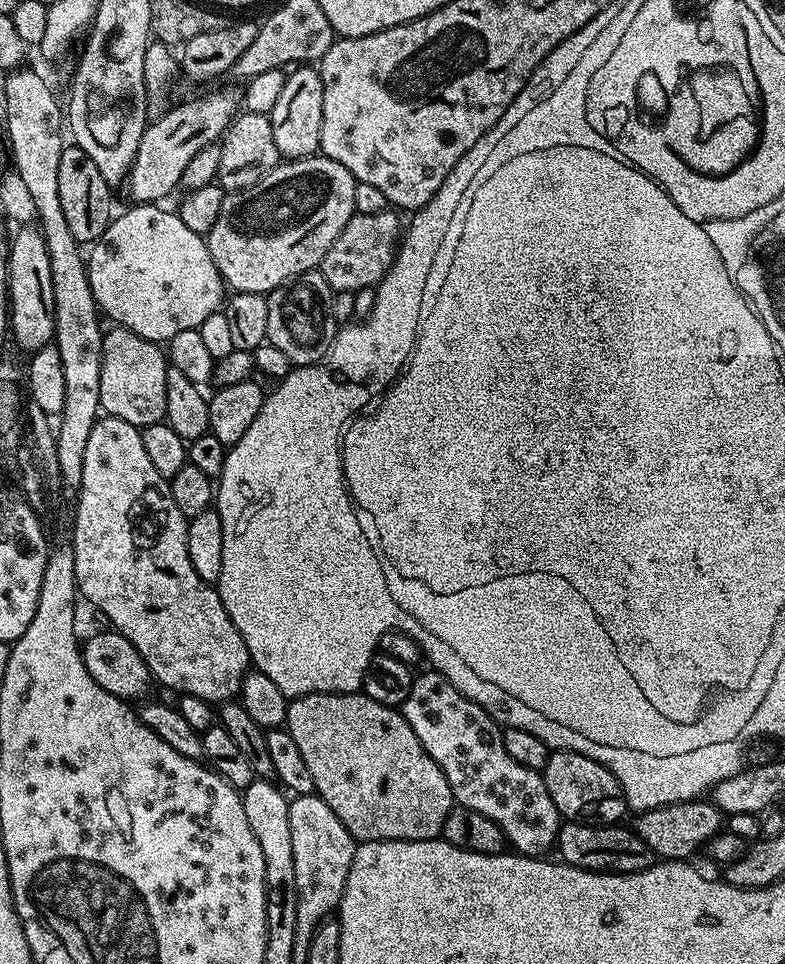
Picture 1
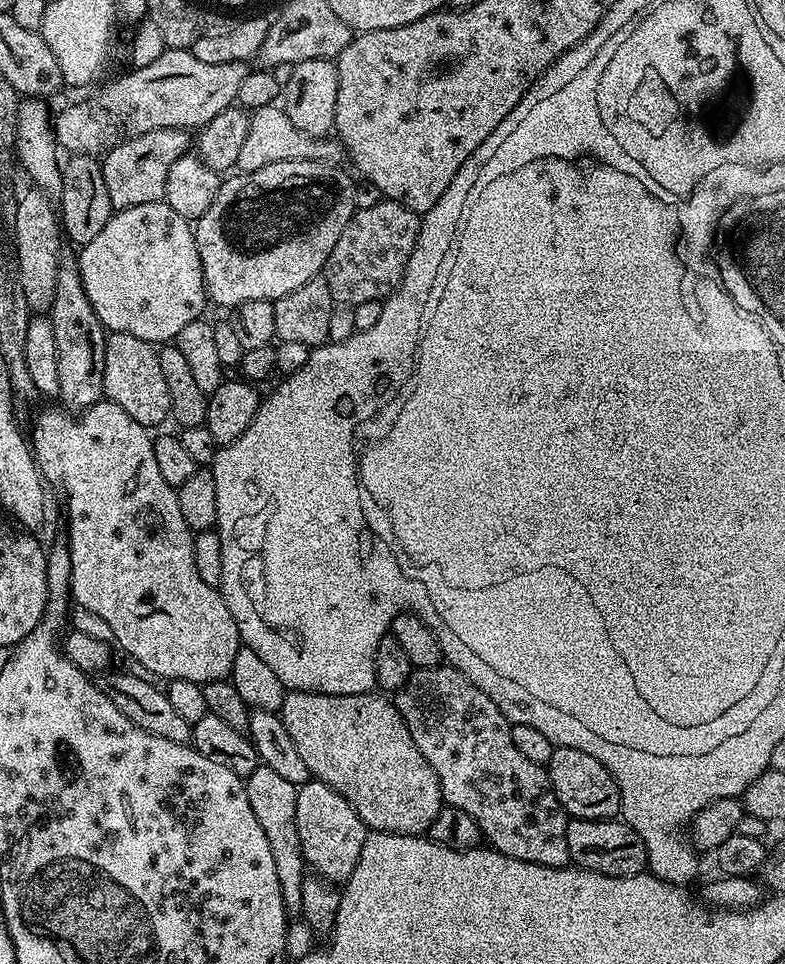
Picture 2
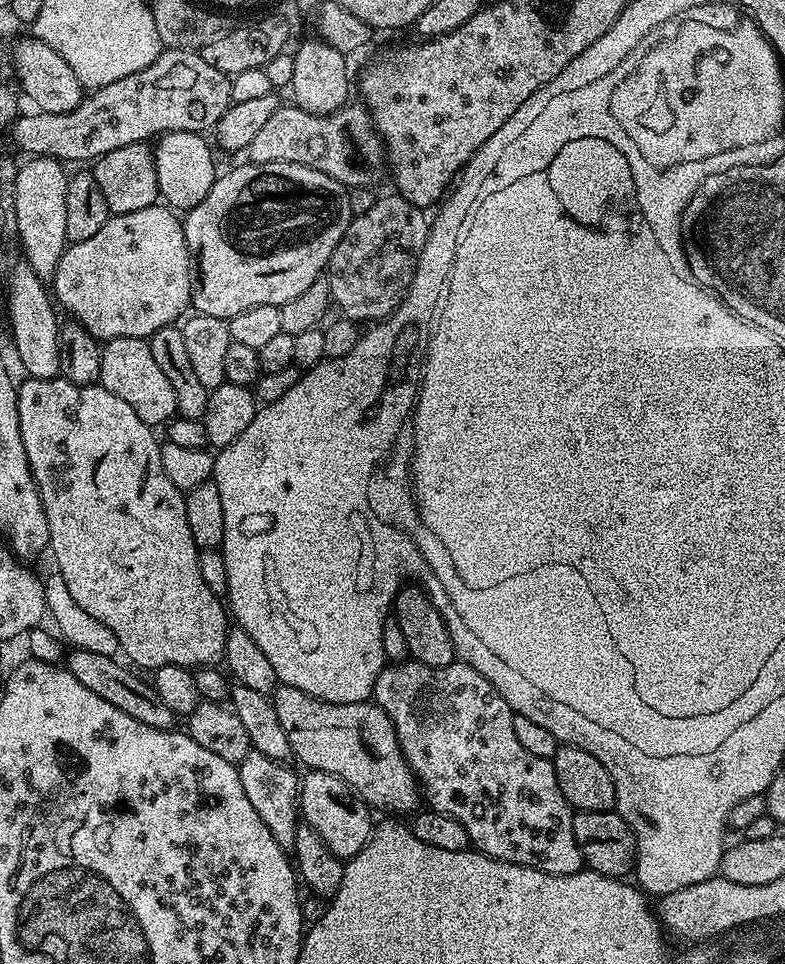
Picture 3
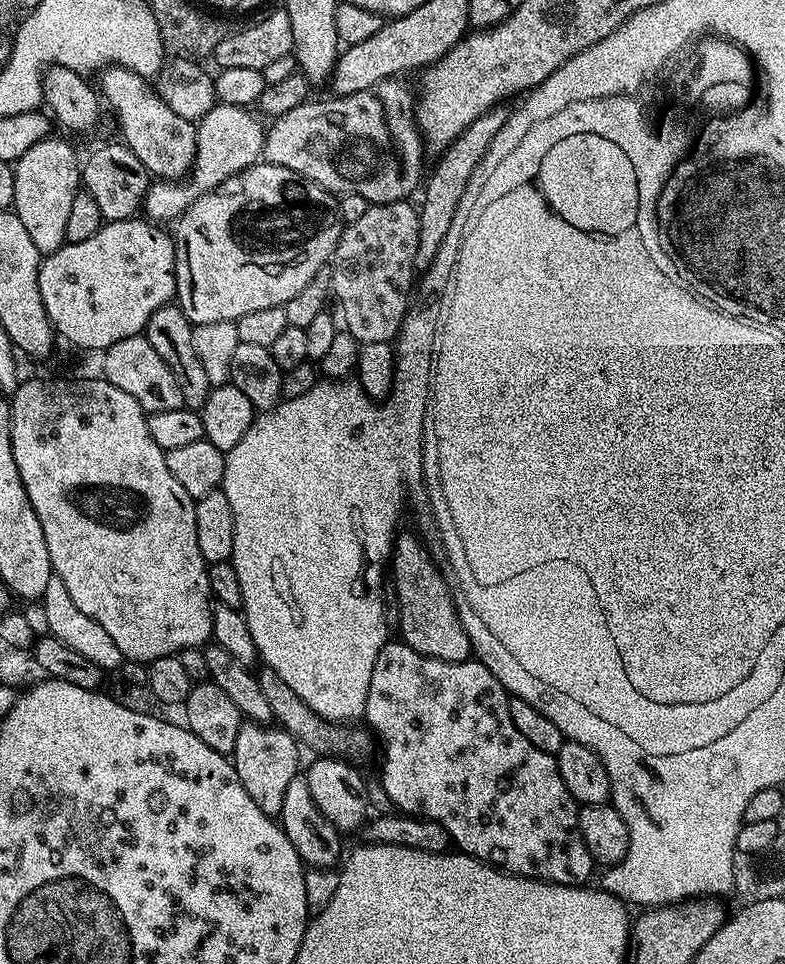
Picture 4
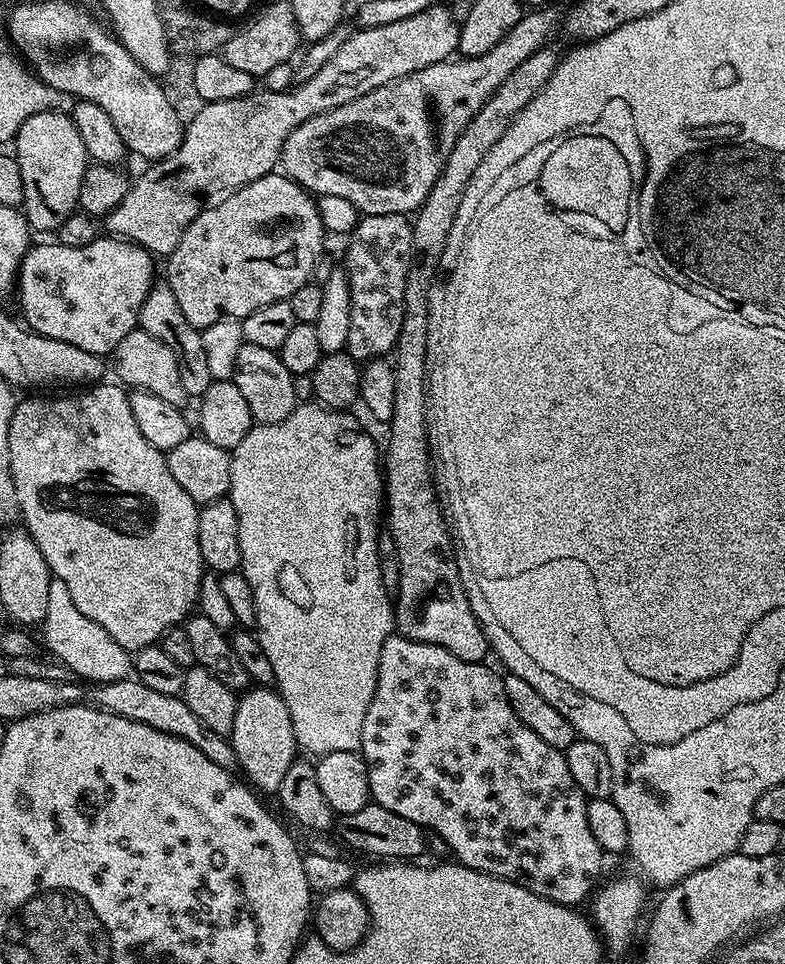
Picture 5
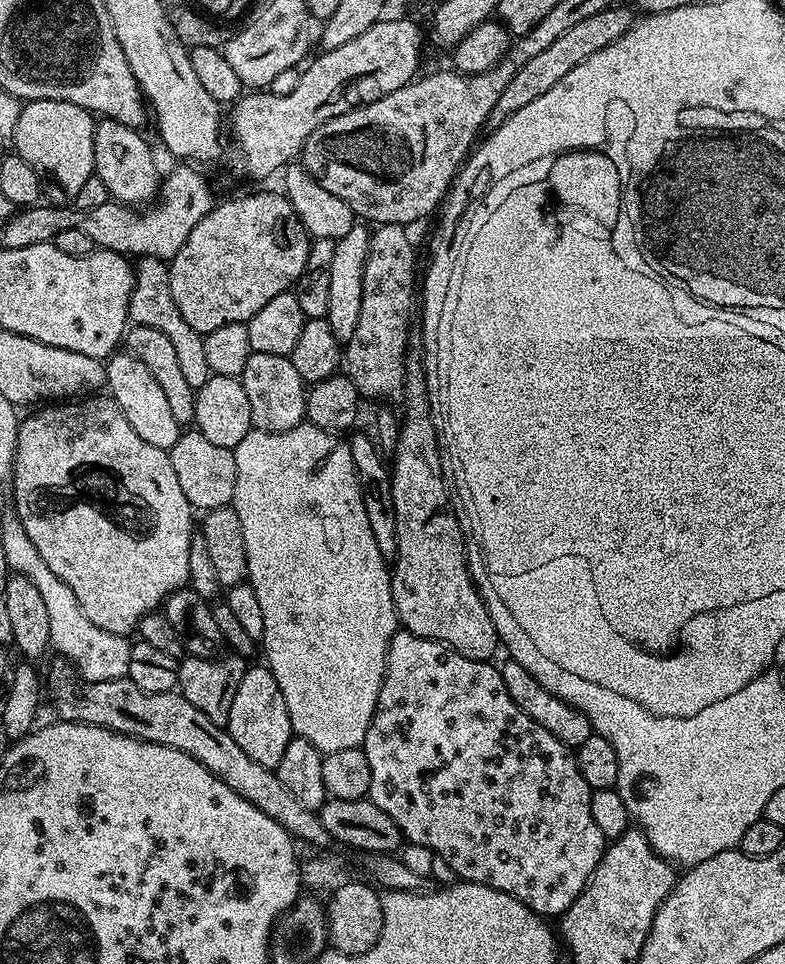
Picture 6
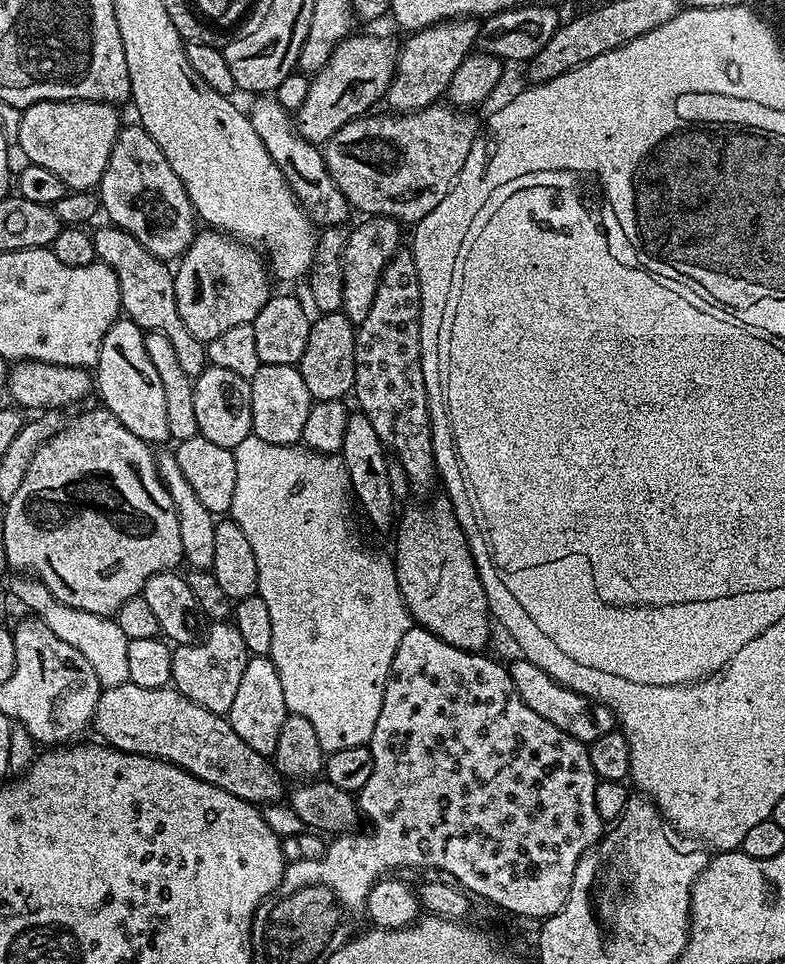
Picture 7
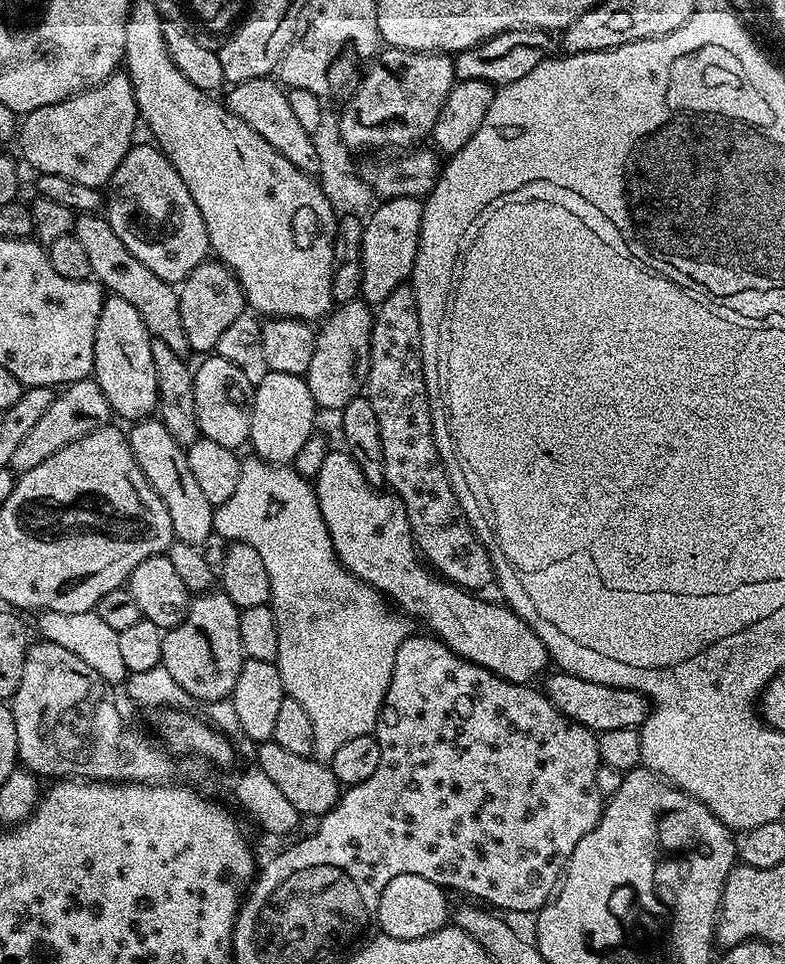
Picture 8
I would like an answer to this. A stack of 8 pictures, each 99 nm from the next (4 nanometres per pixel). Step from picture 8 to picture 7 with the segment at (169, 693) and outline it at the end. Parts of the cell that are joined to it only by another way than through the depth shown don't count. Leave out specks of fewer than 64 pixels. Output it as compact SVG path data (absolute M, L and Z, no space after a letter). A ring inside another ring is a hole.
M16 578L10 587L13 597L16 596L28 607L27 611L31 615L37 616L46 626L50 626L52 633L74 647L84 658L94 667L94 672L99 678L101 687L113 688L114 686L125 684L129 681L129 670L127 669L127 647L129 640L122 629L118 627L118 622L112 616L99 616L90 614L81 608L66 606L46 590L42 581L35 578Z

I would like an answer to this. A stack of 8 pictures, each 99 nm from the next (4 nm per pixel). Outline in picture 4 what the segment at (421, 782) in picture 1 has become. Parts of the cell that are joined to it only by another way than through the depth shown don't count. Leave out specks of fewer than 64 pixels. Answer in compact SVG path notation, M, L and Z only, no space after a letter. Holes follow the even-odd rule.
M264 666L259 669L258 675L262 694L266 694L266 703L270 705L275 723L296 737L305 749L317 748L317 753L335 754L340 758L356 758L352 756L371 754L372 744L374 748L374 736L367 727L341 726L339 723L326 721L318 714L314 714L314 710L310 710L310 706L306 706L302 698L298 698L298 694L294 694L294 690L290 690L290 686L286 686L286 682L282 682L278 674L274 674L274 670Z

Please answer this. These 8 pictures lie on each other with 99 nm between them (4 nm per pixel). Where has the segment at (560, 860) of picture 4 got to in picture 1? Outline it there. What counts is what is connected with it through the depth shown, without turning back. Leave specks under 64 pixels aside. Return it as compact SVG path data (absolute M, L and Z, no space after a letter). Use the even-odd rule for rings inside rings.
M427 671L413 679L402 711L426 754L446 774L453 801L496 822L519 855L547 857L548 851L553 851L562 817L546 790L543 775L510 758L501 725L482 706L462 695L442 673Z

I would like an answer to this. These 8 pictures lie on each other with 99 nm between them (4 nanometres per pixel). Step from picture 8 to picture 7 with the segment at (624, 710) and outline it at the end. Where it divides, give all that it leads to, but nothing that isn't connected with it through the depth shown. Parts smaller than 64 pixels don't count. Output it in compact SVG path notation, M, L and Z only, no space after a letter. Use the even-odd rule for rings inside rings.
M516 658L513 664L507 665L507 669L522 702L526 702L526 706L530 706L534 714L546 718L546 722L551 722L553 726L558 726L558 730L570 734L570 738L578 738L584 744L590 745L594 738L602 738L602 734L617 731L616 715L605 704L598 702L586 692L562 686L554 678L550 678L546 670L534 666L534 662Z

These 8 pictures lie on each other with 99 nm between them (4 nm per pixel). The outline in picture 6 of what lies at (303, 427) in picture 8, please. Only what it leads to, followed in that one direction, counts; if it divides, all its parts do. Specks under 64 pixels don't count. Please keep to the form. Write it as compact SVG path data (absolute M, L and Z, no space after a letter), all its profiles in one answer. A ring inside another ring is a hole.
M252 351L250 358L246 358L246 366L239 377L246 386L246 398L250 398L250 414L255 431L285 432L305 423L306 385L298 370L294 370L289 357Z

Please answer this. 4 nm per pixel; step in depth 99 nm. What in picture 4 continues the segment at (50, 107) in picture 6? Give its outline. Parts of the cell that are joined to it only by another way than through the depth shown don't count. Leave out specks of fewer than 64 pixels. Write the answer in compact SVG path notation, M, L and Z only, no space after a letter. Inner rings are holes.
M56 134L49 135L46 140L34 142L22 158L14 161L14 198L12 208L18 218L22 218L22 226L30 233L34 246L38 246L41 254L58 250L66 242L66 217L70 214L70 206L76 193L82 188L82 164L76 160L76 152Z

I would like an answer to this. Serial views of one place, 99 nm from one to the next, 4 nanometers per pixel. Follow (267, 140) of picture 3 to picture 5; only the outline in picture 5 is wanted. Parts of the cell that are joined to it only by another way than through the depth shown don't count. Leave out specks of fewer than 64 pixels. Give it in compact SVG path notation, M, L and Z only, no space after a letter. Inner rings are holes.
M552 2L545 3L543 8L525 11L518 22L518 26L514 26L514 30L510 30L506 34L506 38L502 42L498 42L498 46L494 46L494 50L486 50L486 54L467 58L449 58L438 62L434 66L426 66L426 70L418 70L414 74L406 74L402 78L391 80L389 84L383 84L366 94L362 94L362 98L354 98L342 106L311 117L308 121L298 125L285 140L279 161L279 167L282 169L283 175L288 176L296 184L302 185L309 194L315 194L317 197L346 198L346 202L350 202L356 207L357 213L365 216L415 213L416 209L422 206L422 202L426 202L426 194L430 194L434 182L438 182L438 174L442 172L442 166L446 164L446 158L450 156L450 150L454 150L454 142L458 142L458 134L462 134L462 130L466 130L470 118L474 118L474 114L478 114L478 110L482 110L482 106L490 98L490 94L494 94L494 90L498 90L498 86L502 86L502 82L506 82L507 76L517 66L522 66L522 62L526 62L526 58L530 58L530 54L534 54L551 41L548 39L551 38L556 28L558 30L561 27L561 24L562 12L559 12L552 5Z

